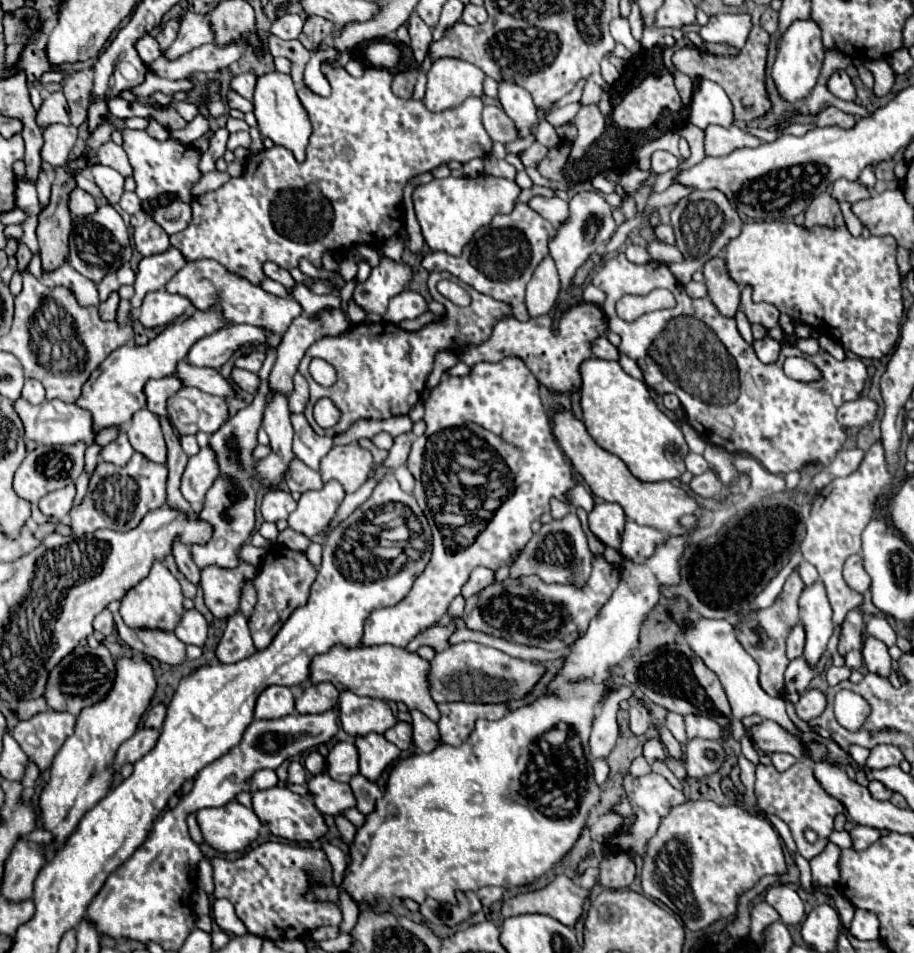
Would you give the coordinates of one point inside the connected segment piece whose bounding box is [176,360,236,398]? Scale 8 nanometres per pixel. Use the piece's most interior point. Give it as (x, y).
(209, 380)

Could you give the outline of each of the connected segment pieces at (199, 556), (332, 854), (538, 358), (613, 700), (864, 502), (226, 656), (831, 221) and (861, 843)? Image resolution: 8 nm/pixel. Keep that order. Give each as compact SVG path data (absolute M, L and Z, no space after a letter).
M268 346L266 348L266 360L258 372L262 384L260 390L254 398L254 402L236 412L234 416L228 418L228 422L212 434L210 438L210 446L216 452L218 458L218 466L220 466L220 476L214 482L214 486L208 490L206 500L204 500L204 510L200 512L200 516L204 520L208 520L210 524L214 524L214 536L210 540L210 544L206 544L206 548L198 546L198 548L190 548L192 560L198 568L206 568L206 566L218 566L218 568L236 568L240 564L237 551L240 549L254 530L254 504L256 504L256 490L252 484L252 472L254 472L254 458L252 458L252 450L256 446L256 432L260 428L262 422L262 412L266 408L266 394L268 394L268 374L274 366L276 360L276 348Z
M325 843L322 849L332 866L332 880L334 886L340 888L342 878L344 878L344 870L348 867L347 856L342 850L331 843Z
M580 302L580 304L570 306L560 316L556 330L552 330L552 316L548 314L540 318L530 318L528 322L518 322L516 318L500 320L494 326L492 336L484 344L462 348L460 360L474 366L478 362L498 362L502 358L516 356L536 376L538 384L548 388L548 392L570 396L582 386L580 364L592 358L592 350L590 350L592 340L596 340L598 336L606 336L606 332L608 332L608 322L606 322L604 310L596 304Z
M622 686L610 696L606 696L602 706L596 710L596 716L592 722L592 734L590 734L590 754L594 758L608 756L610 750L614 748L618 738L616 712L618 712L619 703L632 695L633 691L629 686Z
M882 440L874 442L870 450L866 452L860 468L844 478L834 478L826 488L822 488L814 502L812 502L812 514L806 520L806 538L800 544L800 552L804 558L816 566L820 580L826 586L826 594L830 600L830 606L834 610L834 622L840 624L846 616L846 612L854 610L862 602L862 594L848 588L848 584L842 580L842 564L848 556L860 554L860 534L864 532L866 524L872 518L872 510L876 506L876 498L884 494L884 490L890 484L890 470L886 464L886 454Z
M238 610L236 614L228 616L226 620L228 622L226 622L224 636L220 638L218 648L216 648L218 660L224 664L230 664L230 662L238 662L238 660L252 656L256 652L256 648L250 638L246 616Z
M830 190L822 192L820 196L816 196L808 208L806 208L806 226L812 228L816 224L826 224L826 226L838 226L844 224L842 212L838 202L830 196Z
M854 826L848 834L852 838L854 850L866 850L870 844L874 844L880 838L880 832L876 828L862 828L862 826Z

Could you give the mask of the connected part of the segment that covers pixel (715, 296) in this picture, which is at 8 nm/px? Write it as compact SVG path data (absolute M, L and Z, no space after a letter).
M712 258L704 264L704 282L710 300L724 316L734 316L740 306L740 286L730 278L724 258Z

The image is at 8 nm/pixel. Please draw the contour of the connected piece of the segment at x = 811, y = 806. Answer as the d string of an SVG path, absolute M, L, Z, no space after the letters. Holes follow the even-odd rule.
M804 760L796 762L786 772L778 772L772 764L768 764L768 766L758 764L756 766L756 796L758 796L760 808L766 814L776 814L778 818L782 818L788 824L788 828L792 830L792 836L798 844L798 852L806 860L812 860L814 856L818 856L818 852L824 850L824 846L828 844L828 836L834 828L834 816L844 812L844 808L842 808L842 804L838 804L838 800L834 800L832 796L826 796L826 792L822 792L822 786L818 784L818 780L814 780L814 776L810 776L810 764L806 764ZM806 830L814 830L818 834L818 840L814 844L810 844L804 838Z

